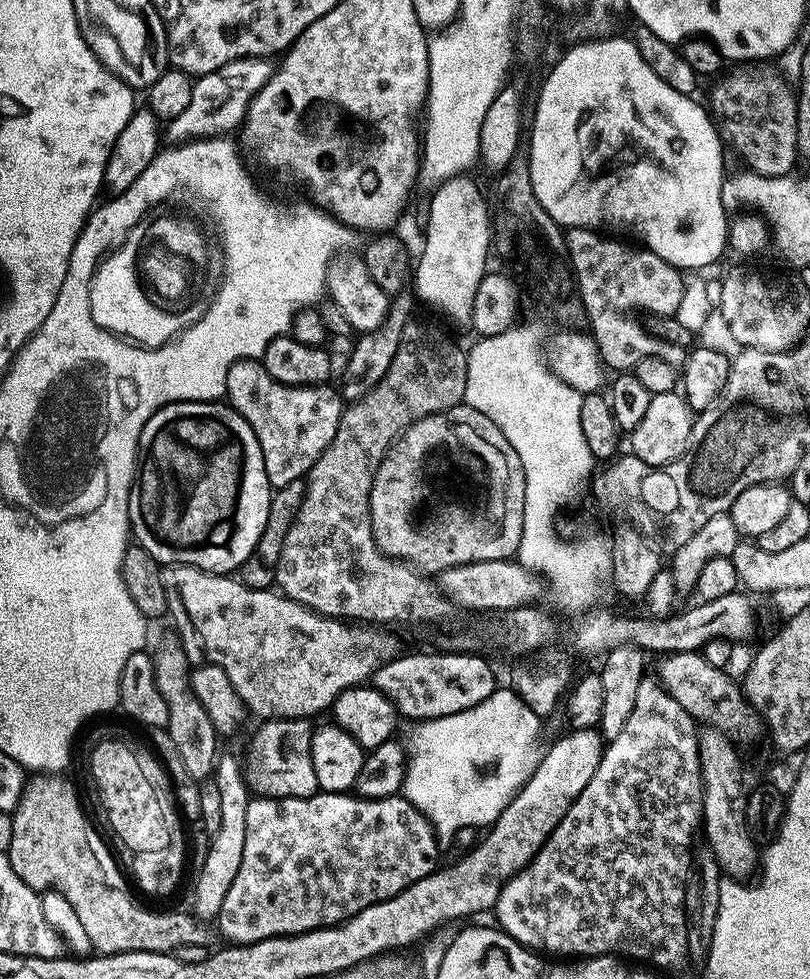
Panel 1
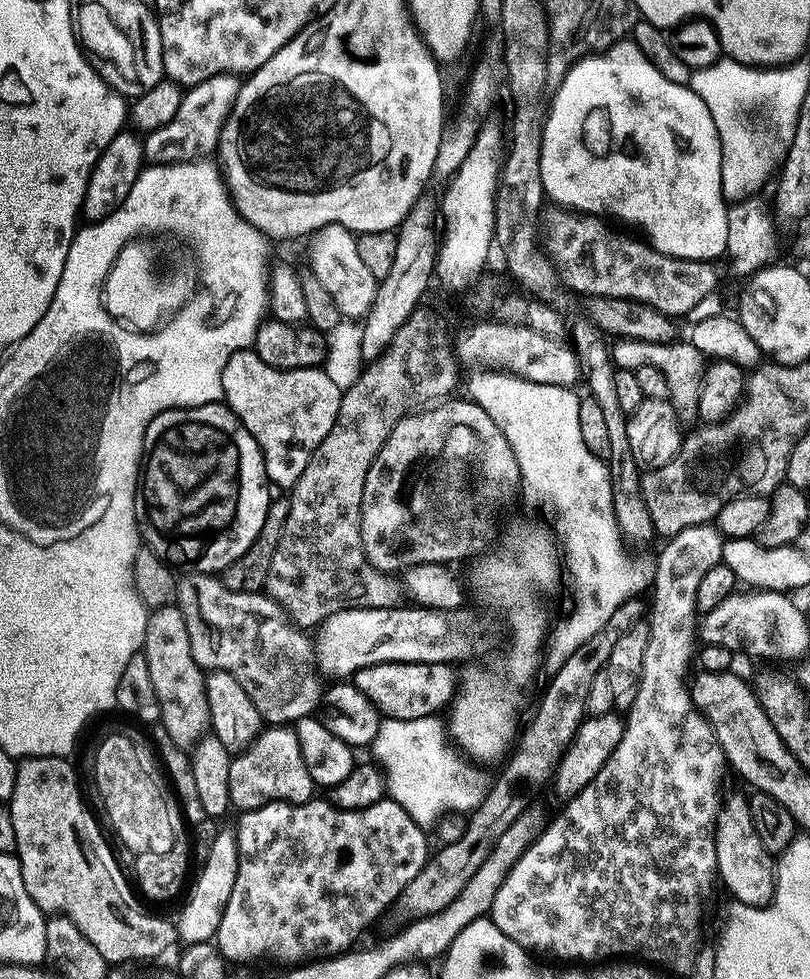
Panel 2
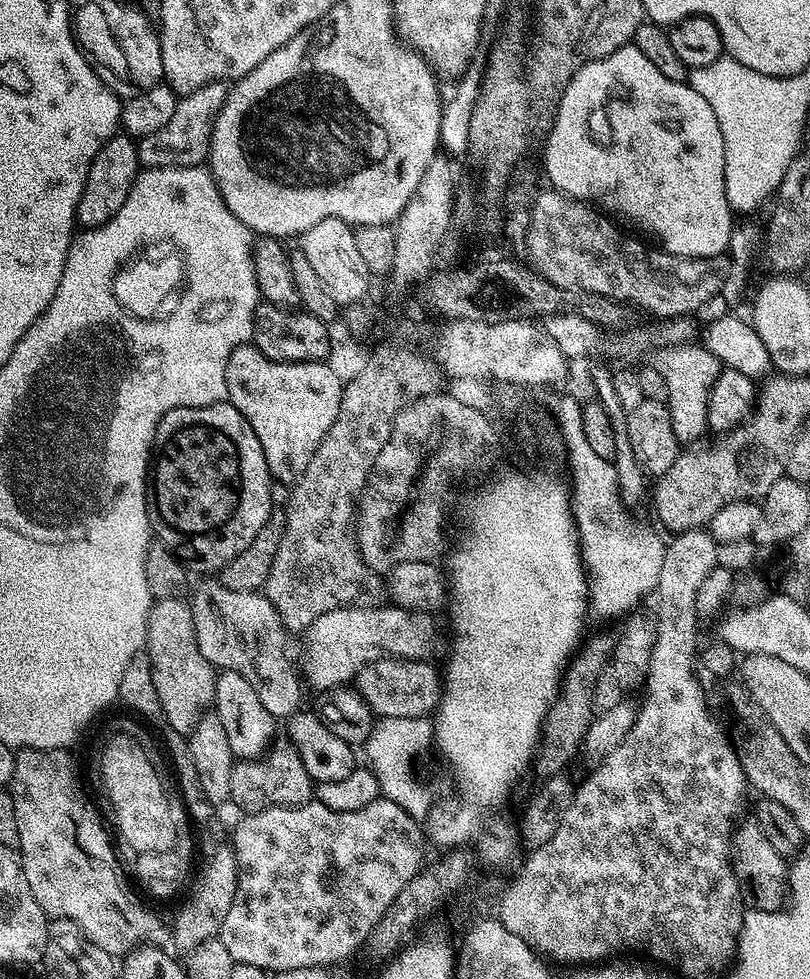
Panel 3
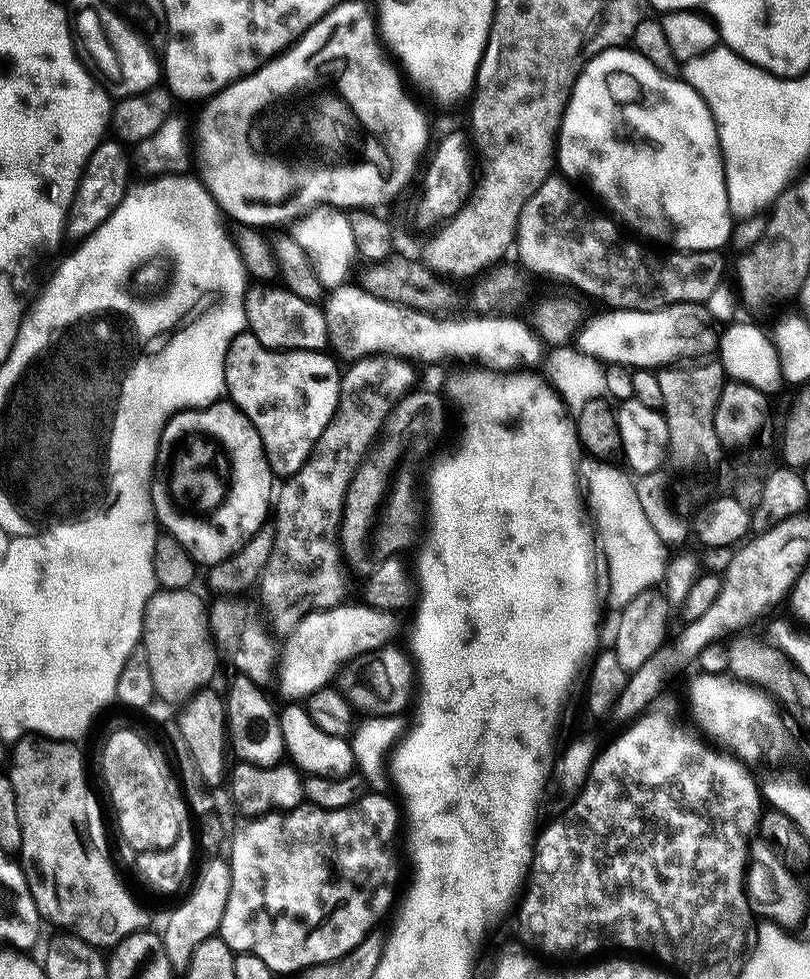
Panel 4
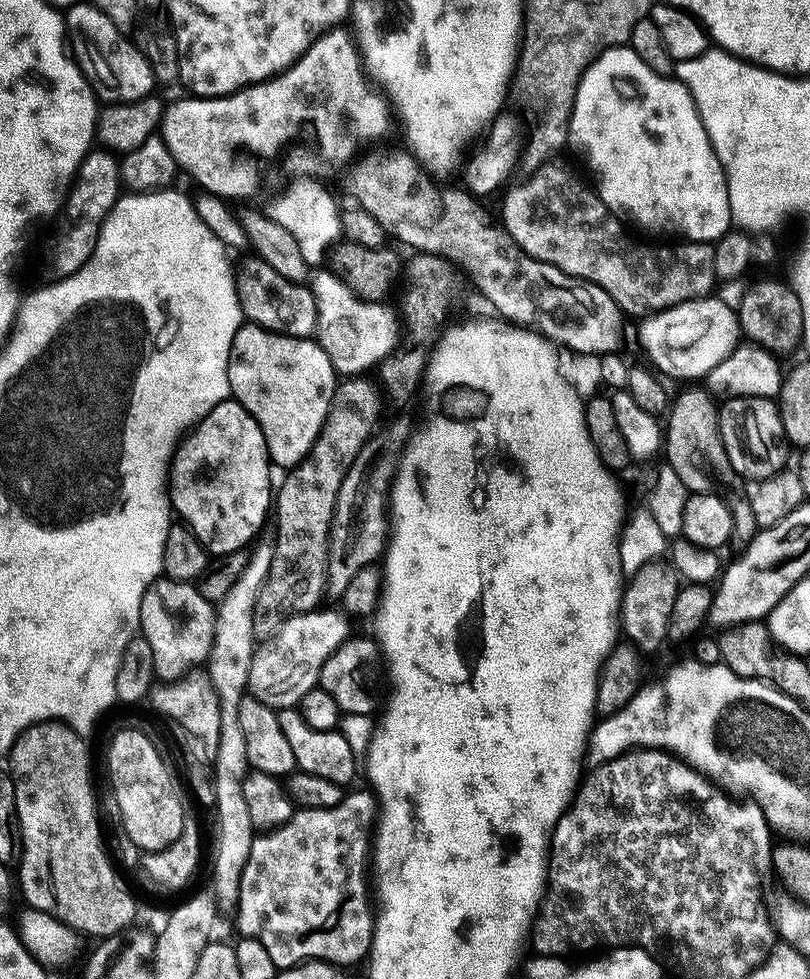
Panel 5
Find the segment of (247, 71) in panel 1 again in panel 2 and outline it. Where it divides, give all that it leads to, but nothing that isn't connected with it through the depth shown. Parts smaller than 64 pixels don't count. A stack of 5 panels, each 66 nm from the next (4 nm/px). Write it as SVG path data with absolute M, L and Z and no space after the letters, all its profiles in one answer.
M223 72L187 89L181 95L178 114L166 126L158 126L143 137L145 161L149 165L181 164L211 157L220 147L220 131L238 98L241 83L239 75Z

